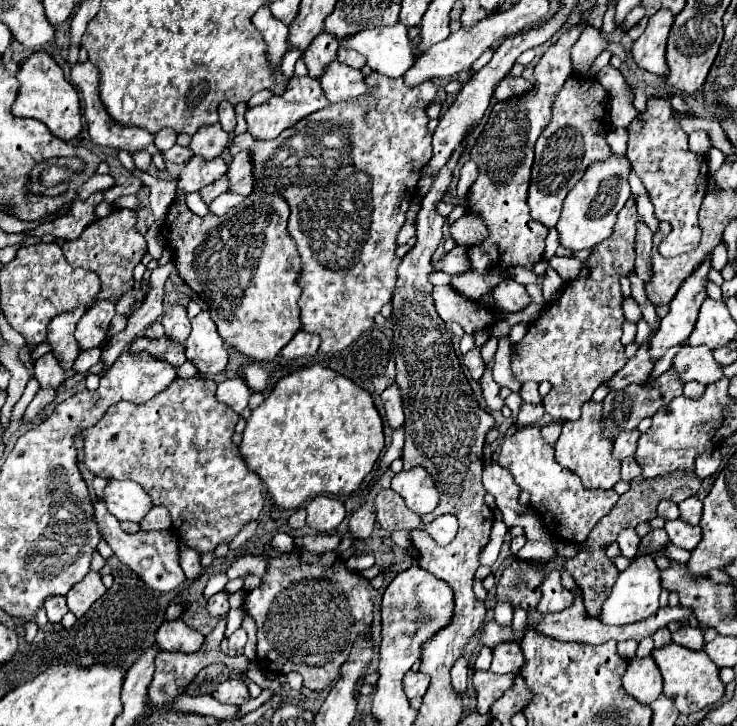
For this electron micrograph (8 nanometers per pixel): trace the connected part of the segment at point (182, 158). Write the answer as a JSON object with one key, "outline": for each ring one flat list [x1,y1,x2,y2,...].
{"outline":[[176,144,171,149,165,151,164,155,173,163,186,164,193,156,193,152,188,147]]}

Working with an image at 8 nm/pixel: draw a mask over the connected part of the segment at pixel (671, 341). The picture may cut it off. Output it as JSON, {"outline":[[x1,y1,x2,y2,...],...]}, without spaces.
{"outline":[[704,262,692,278,686,278,684,286,680,286,676,298,670,302,670,312,660,320,660,326,650,340,648,352,652,360,660,360,670,348,682,346,692,334,700,302,706,298,708,268,710,262]]}

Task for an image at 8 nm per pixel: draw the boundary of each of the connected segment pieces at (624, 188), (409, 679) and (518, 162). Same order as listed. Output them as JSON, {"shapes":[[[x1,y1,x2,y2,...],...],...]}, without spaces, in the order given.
{"shapes":[[[612,154,606,160,592,162,586,168,584,176,564,198,562,214,556,224,562,246,576,252,582,248,592,248,594,244,602,242,612,234,612,226,616,222,614,218,624,206,624,202,630,198,630,186,628,186,630,172,632,172,632,164,628,162,628,158,616,154]],[[410,670,404,680,402,680,402,686,404,686,404,694,412,700,412,698,420,698,426,694,428,690,428,684,430,684,430,678,422,672,414,672]],[[582,24,570,28,566,34,552,44,540,62,536,64,536,90,526,94,524,98,512,98,510,102,498,102,490,118,478,136,476,144,470,150,470,158,476,162,480,174,466,196,466,208,478,214,486,228,488,236,476,246,482,248,490,256,490,270,508,272,510,268,522,266,532,270,536,262,540,262,544,254,544,238,548,228,542,222,536,222,530,216,528,208,528,188,530,188,530,172,534,164,534,144,548,124,552,94,560,90,564,80,572,74,570,48,582,34]]]}

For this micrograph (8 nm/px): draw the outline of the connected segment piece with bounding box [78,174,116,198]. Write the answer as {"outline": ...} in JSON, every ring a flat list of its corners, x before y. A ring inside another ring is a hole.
{"outline":[[96,174,96,176,92,176,82,188,78,188,78,198,80,198,80,196,86,198,86,196,90,196,90,194,96,192,96,190,108,190,108,188,112,188,114,184,116,184,114,176,110,176,110,174,106,174,106,176]]}

